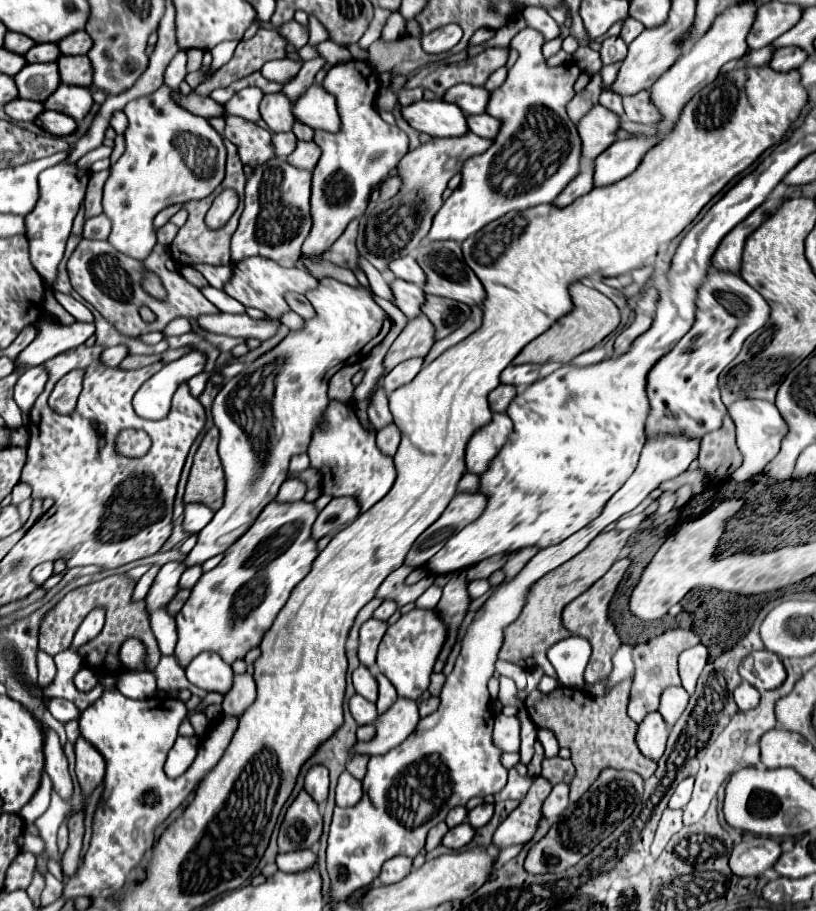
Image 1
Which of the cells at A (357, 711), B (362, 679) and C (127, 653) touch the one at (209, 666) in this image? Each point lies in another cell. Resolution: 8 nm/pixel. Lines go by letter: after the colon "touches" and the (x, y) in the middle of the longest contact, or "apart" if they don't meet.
A: apart
B: apart
C: apart

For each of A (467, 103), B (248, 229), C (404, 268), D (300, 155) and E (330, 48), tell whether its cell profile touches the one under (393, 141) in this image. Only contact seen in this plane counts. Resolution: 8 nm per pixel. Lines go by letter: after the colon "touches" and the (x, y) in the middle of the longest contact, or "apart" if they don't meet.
A: apart
B: touches (309, 213)
C: apart
D: touches (320, 154)
E: touches (341, 62)

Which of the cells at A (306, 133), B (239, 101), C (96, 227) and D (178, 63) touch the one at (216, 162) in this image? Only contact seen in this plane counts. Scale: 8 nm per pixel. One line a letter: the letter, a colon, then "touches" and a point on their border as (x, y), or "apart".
A: apart
B: apart
C: touches (111, 224)
D: touches (169, 86)

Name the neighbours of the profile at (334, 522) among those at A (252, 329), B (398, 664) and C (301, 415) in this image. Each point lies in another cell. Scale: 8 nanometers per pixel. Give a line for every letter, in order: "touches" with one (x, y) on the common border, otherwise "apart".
A: apart
B: apart
C: apart

